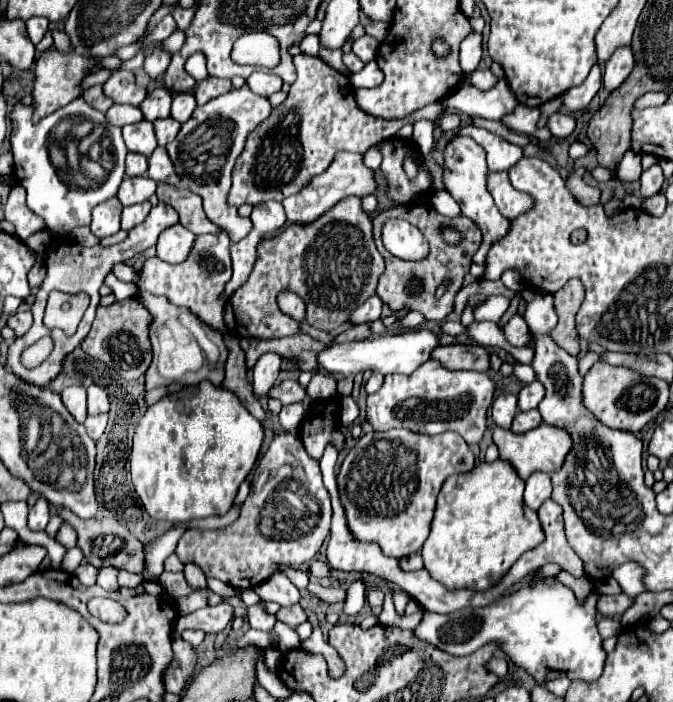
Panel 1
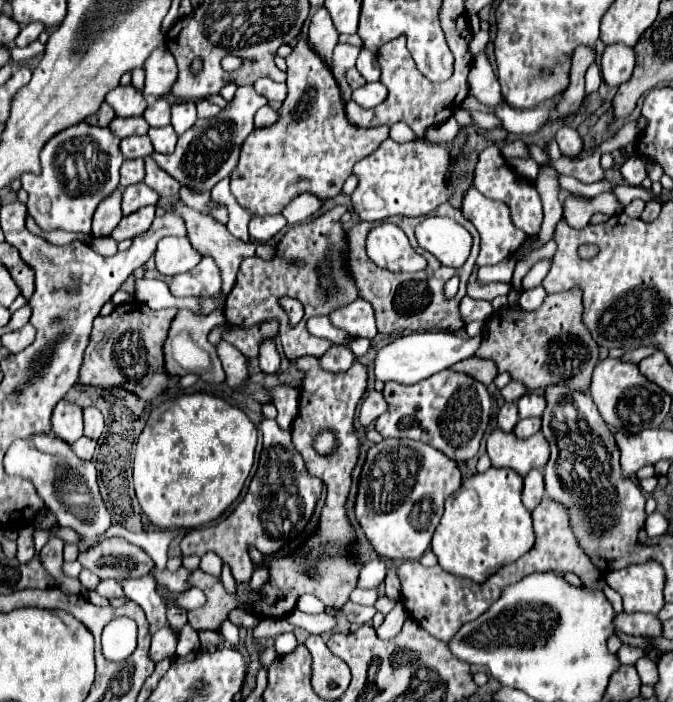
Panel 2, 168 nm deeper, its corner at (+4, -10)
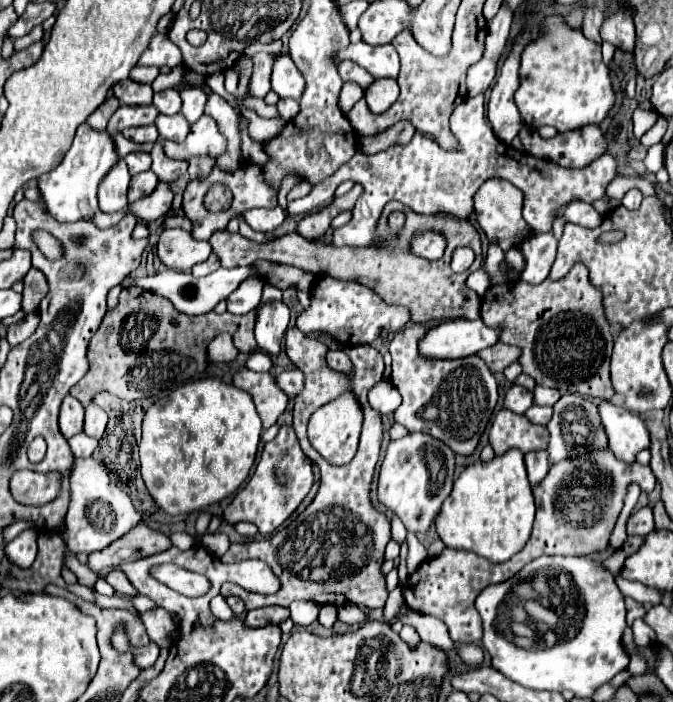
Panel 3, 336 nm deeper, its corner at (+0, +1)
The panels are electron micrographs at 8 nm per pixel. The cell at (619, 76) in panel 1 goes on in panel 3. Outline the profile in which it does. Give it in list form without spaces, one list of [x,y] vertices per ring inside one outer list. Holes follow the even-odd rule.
[[[616,11],[602,23],[602,39],[608,43],[614,43],[616,49],[632,53],[636,47],[636,29],[632,15]]]

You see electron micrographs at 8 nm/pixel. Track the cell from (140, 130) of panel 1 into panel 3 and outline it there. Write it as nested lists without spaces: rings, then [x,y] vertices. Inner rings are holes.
[[[154,125],[150,127],[130,127],[126,131],[122,131],[122,135],[134,143],[148,143],[148,141],[156,141],[158,139],[158,131]]]

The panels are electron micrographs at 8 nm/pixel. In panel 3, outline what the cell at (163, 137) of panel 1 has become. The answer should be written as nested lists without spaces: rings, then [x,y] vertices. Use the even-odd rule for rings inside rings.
[[[176,113],[176,115],[158,115],[156,119],[156,129],[160,133],[162,139],[170,139],[170,141],[184,141],[188,135],[188,121]]]

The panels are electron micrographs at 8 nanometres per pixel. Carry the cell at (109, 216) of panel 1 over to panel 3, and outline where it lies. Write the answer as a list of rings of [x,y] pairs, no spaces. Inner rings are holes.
[[[120,159],[114,165],[114,169],[104,177],[98,189],[98,205],[104,213],[114,213],[128,205],[128,199],[126,199],[128,183],[130,183],[130,173],[124,159]]]

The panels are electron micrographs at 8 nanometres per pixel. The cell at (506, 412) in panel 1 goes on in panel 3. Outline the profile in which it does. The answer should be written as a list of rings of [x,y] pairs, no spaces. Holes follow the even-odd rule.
[[[512,385],[506,393],[506,399],[504,399],[504,407],[512,413],[518,413],[522,415],[528,407],[532,407],[532,391],[520,387],[520,385]]]

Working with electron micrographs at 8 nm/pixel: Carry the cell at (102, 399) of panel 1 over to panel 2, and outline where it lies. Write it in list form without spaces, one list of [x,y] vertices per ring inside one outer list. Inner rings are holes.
[[[94,406],[84,408],[84,436],[100,438],[102,430],[104,430],[104,418],[102,418],[100,410]]]

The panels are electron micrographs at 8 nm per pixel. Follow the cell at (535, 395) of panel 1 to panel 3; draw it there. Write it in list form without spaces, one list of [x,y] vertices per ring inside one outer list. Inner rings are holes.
[[[536,385],[532,393],[534,393],[534,403],[536,405],[554,405],[560,399],[560,391],[558,389],[542,387],[542,385]]]

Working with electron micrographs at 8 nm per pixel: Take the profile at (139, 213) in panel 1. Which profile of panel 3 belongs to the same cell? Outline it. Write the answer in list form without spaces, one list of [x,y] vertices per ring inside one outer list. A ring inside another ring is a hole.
[[[160,183],[154,193],[150,193],[144,199],[138,199],[136,203],[130,205],[130,215],[134,215],[140,221],[156,221],[162,215],[166,215],[166,211],[170,209],[172,203],[172,191],[166,183]]]

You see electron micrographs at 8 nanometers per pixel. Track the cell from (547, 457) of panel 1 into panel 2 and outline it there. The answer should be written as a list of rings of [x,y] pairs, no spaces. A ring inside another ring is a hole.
[[[496,428],[486,444],[494,468],[512,468],[520,476],[526,476],[532,468],[544,468],[550,456],[546,438],[540,432],[530,438],[518,438],[514,432]]]

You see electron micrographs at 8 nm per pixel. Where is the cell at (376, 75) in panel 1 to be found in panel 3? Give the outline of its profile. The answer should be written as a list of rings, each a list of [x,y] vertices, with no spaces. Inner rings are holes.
[[[388,77],[388,79],[376,79],[368,89],[366,89],[366,103],[374,113],[382,113],[386,111],[396,99],[398,99],[398,83],[396,79]]]

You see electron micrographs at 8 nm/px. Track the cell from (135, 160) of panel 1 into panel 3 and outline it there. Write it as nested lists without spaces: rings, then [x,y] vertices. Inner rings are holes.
[[[130,153],[130,155],[124,157],[124,161],[126,161],[128,169],[130,169],[130,175],[138,175],[142,171],[148,171],[150,163],[152,163],[148,153]]]

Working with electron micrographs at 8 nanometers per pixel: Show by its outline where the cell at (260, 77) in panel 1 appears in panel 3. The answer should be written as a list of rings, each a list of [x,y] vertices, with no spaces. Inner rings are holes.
[[[282,55],[282,57],[278,57],[274,61],[274,69],[272,69],[272,89],[280,97],[300,99],[300,95],[304,91],[304,77],[296,69],[296,65],[292,63],[290,55]]]

